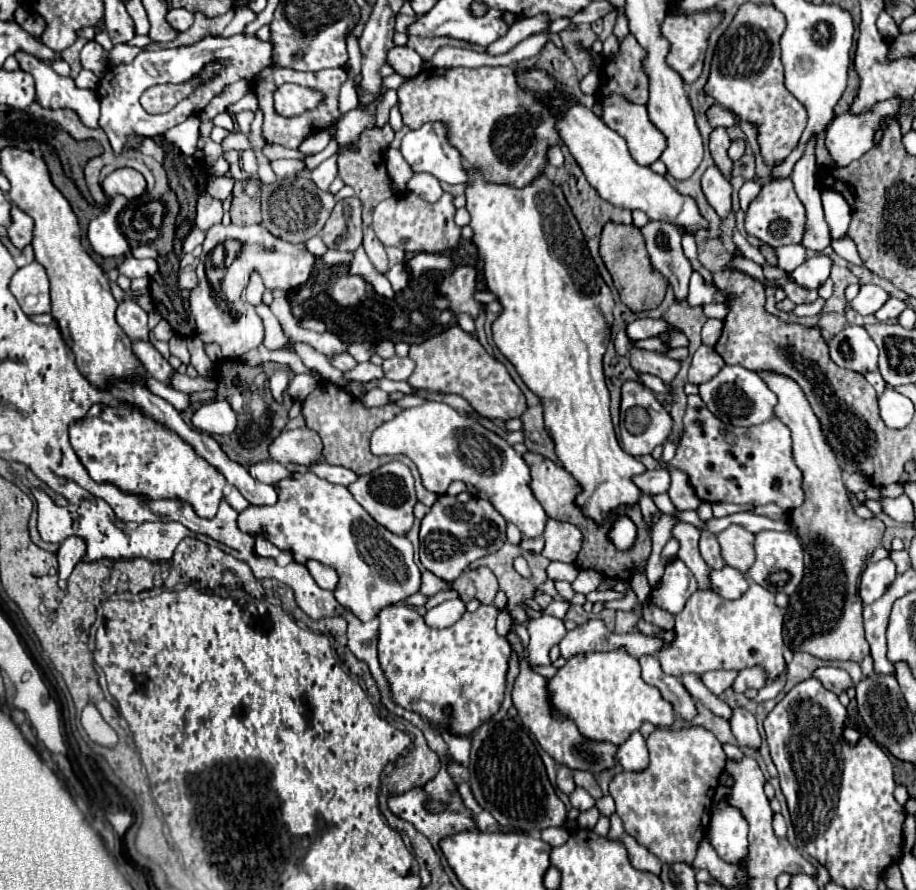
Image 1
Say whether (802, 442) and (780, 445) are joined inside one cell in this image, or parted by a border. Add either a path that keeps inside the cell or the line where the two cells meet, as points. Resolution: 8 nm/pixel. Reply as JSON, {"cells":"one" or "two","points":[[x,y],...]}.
{"cells":"two","points":[[774,416],[789,428],[792,439],[792,458],[795,465],[799,468],[800,474],[802,474],[804,497]]}

